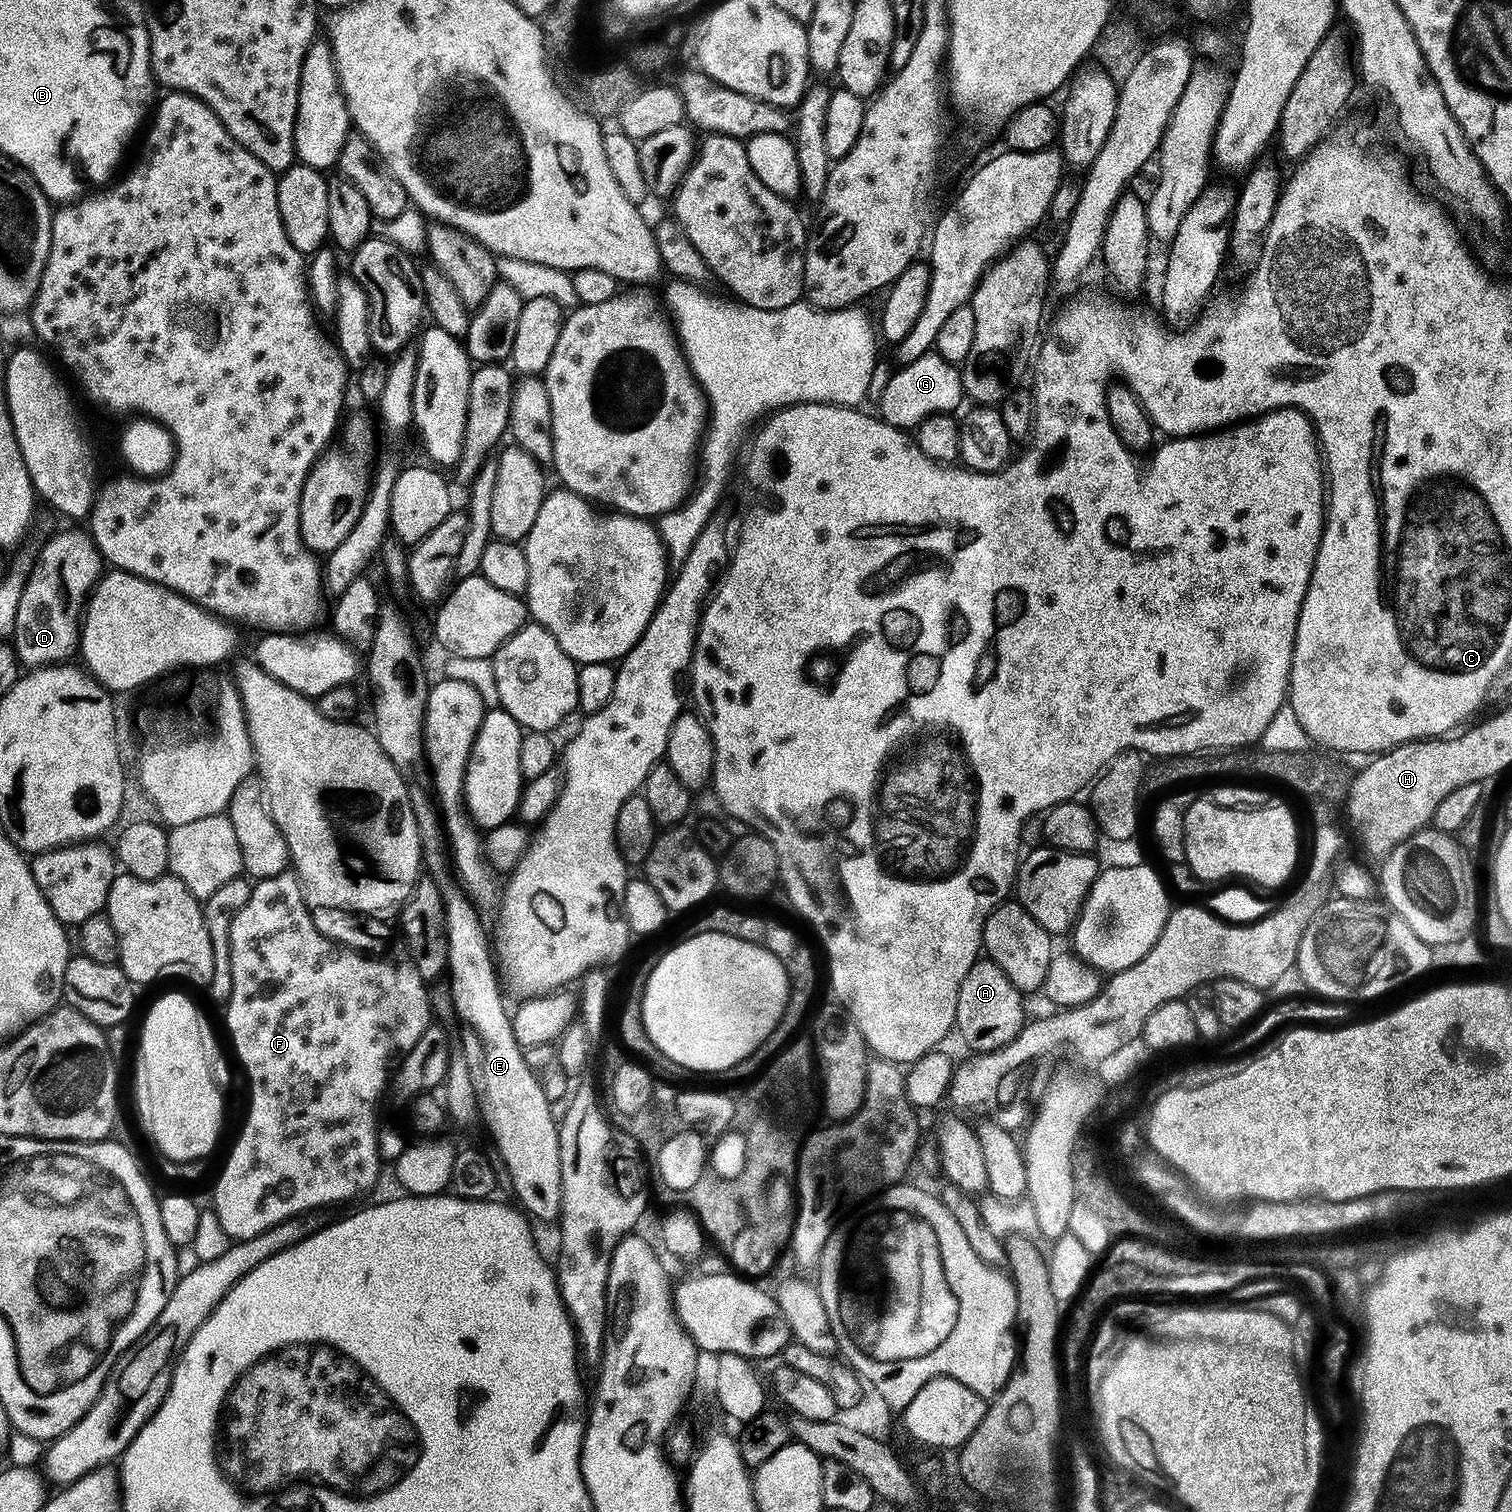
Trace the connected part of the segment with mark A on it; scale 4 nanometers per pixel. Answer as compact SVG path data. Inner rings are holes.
M977 959L976 964L970 966L966 978L962 978L962 986L958 990L955 1031L960 1031L965 1046L972 1048L968 1050L973 1053L998 1050L1012 1041L1024 1028L1024 1000L1022 993L993 960Z

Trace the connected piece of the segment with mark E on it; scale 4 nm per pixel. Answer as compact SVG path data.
M414 782L408 784L408 797L410 798L410 806L414 810L414 822L418 826L418 838L420 839L420 859L422 861L423 867L428 868L430 871L430 876L435 880L437 886L440 888L440 893L443 896L444 902L444 912L445 912L445 934L447 940L447 977L450 976L450 998L454 1006L455 1012L460 1015L460 1020L464 1024L468 1024L460 1032L460 1038L458 1038L459 1043L463 1045L465 1050L465 1056L467 1059L467 1065L469 1066L470 1080L474 1086L474 1094L476 1095L476 1107L478 1109L479 1119L482 1121L484 1119L484 1124L488 1127L488 1132L492 1135L492 1140L496 1143L496 1148L500 1151L499 1163L502 1165L504 1163L504 1168L508 1171L508 1176L512 1179L512 1188L516 1191L516 1196L520 1201L518 1201L519 1207L523 1209L525 1213L533 1221L536 1220L552 1220L552 1222L559 1221L560 1219L560 1207L562 1206L562 1166L560 1165L560 1129L558 1127L557 1117L552 1117L552 1110L554 1110L553 1105L548 1102L546 1094L543 1092L543 1086L541 1084L541 1077L537 1073L526 1066L526 1062L523 1061L524 1049L520 1047L518 1041L516 1041L516 1035L512 1029L512 1016L510 1012L504 1009L504 1000L500 997L500 988L502 992L502 986L500 983L500 976L492 957L491 945L484 941L484 930L480 924L480 916L477 907L468 899L464 894L464 889L460 887L459 883L454 879L453 873L450 871L450 849L446 843L446 833L444 830L444 825L442 823L442 813L434 803L433 793L430 791L429 785L424 784L414 784Z

